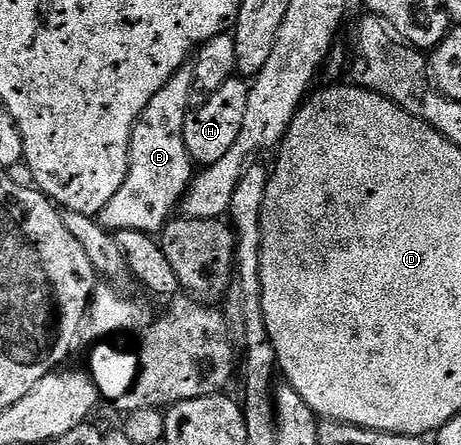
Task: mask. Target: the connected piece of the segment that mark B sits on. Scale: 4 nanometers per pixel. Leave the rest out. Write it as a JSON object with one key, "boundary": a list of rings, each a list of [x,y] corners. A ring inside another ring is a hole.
{"boundary":[[[187,64],[178,70],[148,100],[148,108],[136,120],[130,137],[130,167],[120,192],[108,200],[108,204],[97,214],[97,220],[108,231],[135,230],[157,235],[166,229],[167,222],[175,217],[176,207],[186,197],[186,189],[194,180],[196,163],[184,144],[184,120],[190,113],[193,65]]]}

